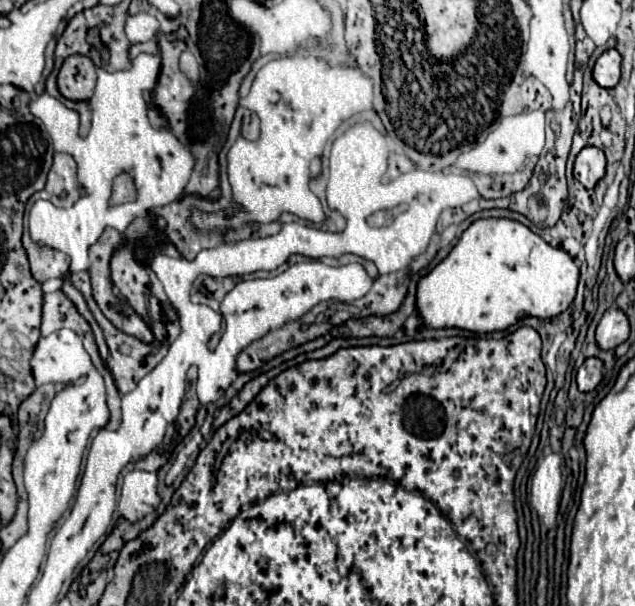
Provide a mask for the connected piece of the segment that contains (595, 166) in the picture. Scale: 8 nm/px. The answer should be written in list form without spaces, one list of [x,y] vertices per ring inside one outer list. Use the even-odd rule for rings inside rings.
[[[583,147],[575,159],[575,179],[585,187],[593,189],[605,175],[605,155],[597,147]]]

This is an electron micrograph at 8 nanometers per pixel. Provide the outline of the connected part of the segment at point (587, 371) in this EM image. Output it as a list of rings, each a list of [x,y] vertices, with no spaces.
[[[597,357],[585,359],[585,363],[577,371],[579,391],[583,391],[583,393],[593,391],[601,383],[601,379],[603,379],[603,361]]]

